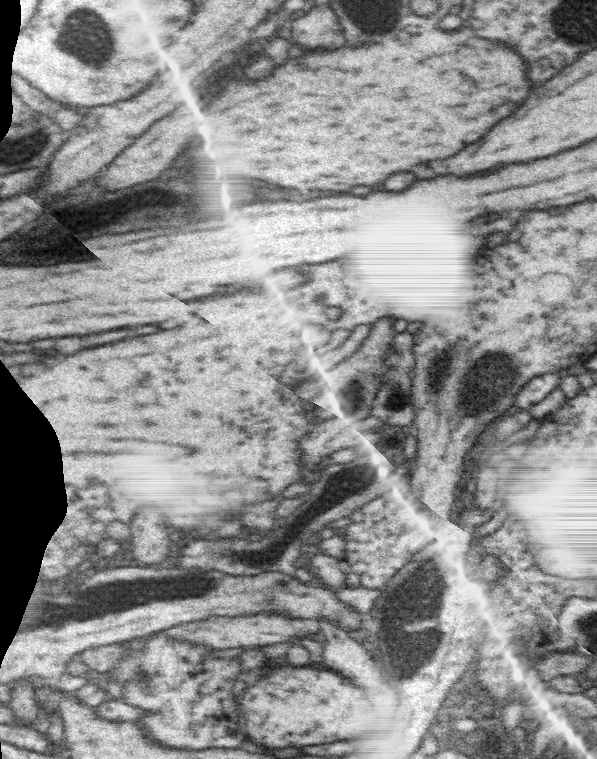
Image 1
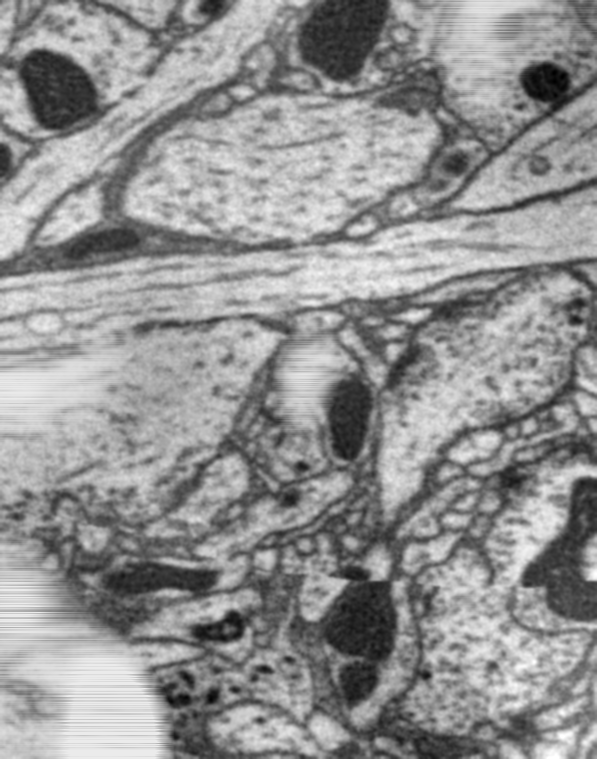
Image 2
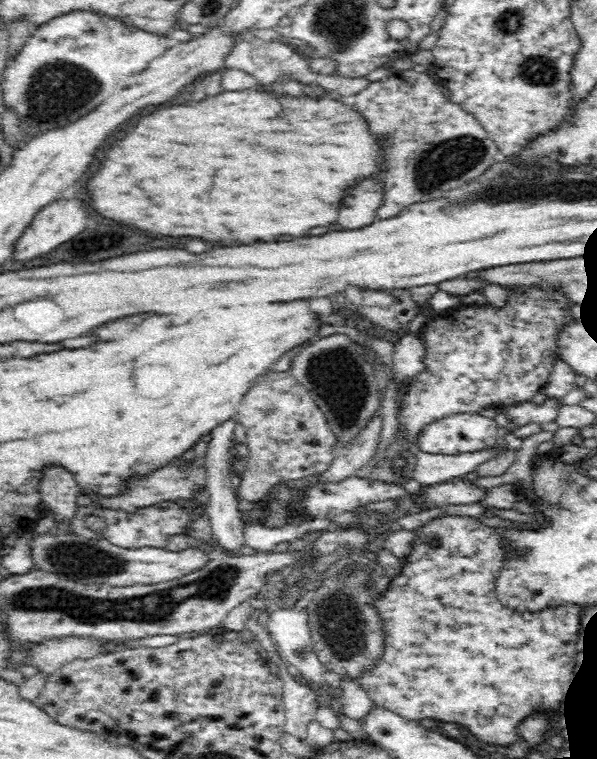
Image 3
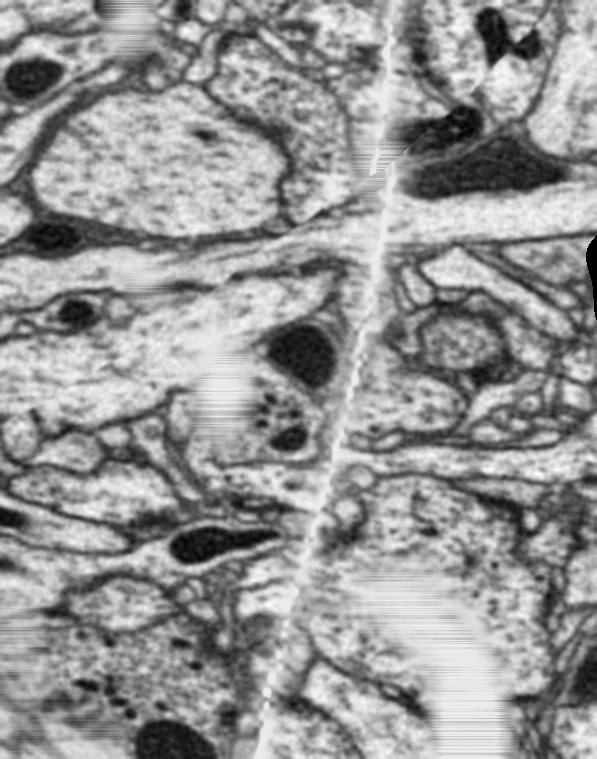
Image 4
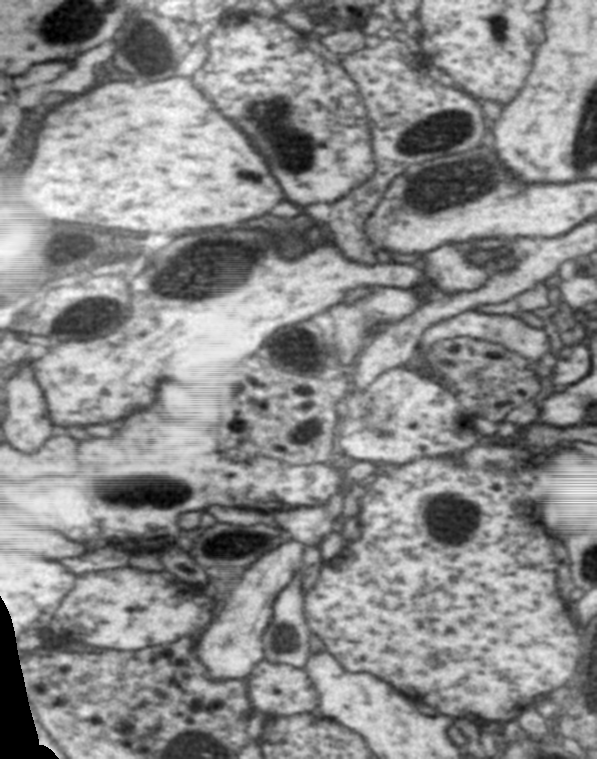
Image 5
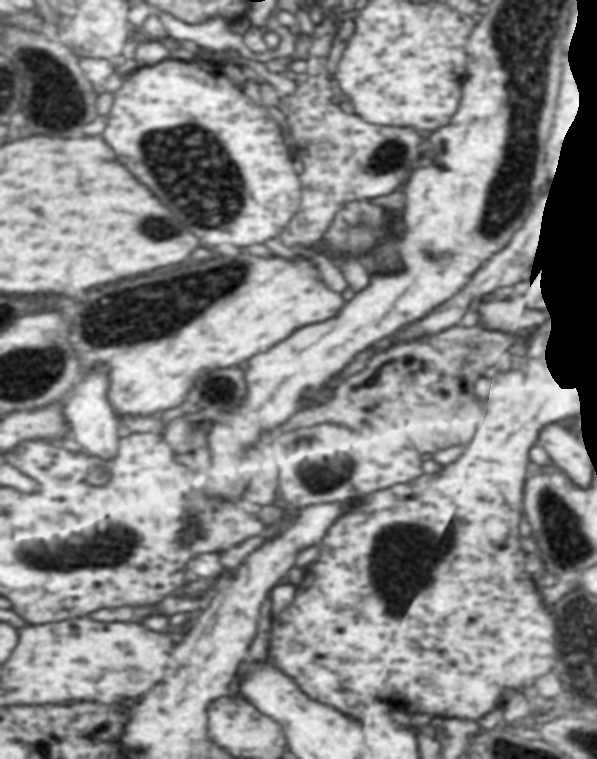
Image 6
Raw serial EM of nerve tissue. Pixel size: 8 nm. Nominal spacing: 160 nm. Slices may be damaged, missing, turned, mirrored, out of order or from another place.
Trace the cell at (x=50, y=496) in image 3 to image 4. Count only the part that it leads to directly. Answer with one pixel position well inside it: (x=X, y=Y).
(x=18, y=429)

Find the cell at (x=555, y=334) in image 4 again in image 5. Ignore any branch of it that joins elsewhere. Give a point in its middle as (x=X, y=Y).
(x=448, y=267)

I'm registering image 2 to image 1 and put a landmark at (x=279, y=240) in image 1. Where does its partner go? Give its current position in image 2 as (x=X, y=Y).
(x=252, y=299)

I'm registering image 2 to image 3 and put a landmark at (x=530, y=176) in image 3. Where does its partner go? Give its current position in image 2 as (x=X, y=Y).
(x=518, y=175)

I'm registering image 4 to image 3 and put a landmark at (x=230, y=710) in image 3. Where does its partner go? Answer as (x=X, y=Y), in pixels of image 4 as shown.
(x=195, y=696)

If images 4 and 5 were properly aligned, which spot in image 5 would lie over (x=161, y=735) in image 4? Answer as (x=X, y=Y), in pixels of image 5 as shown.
(x=199, y=751)

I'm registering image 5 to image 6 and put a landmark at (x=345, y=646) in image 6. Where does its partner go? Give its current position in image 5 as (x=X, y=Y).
(x=372, y=598)

